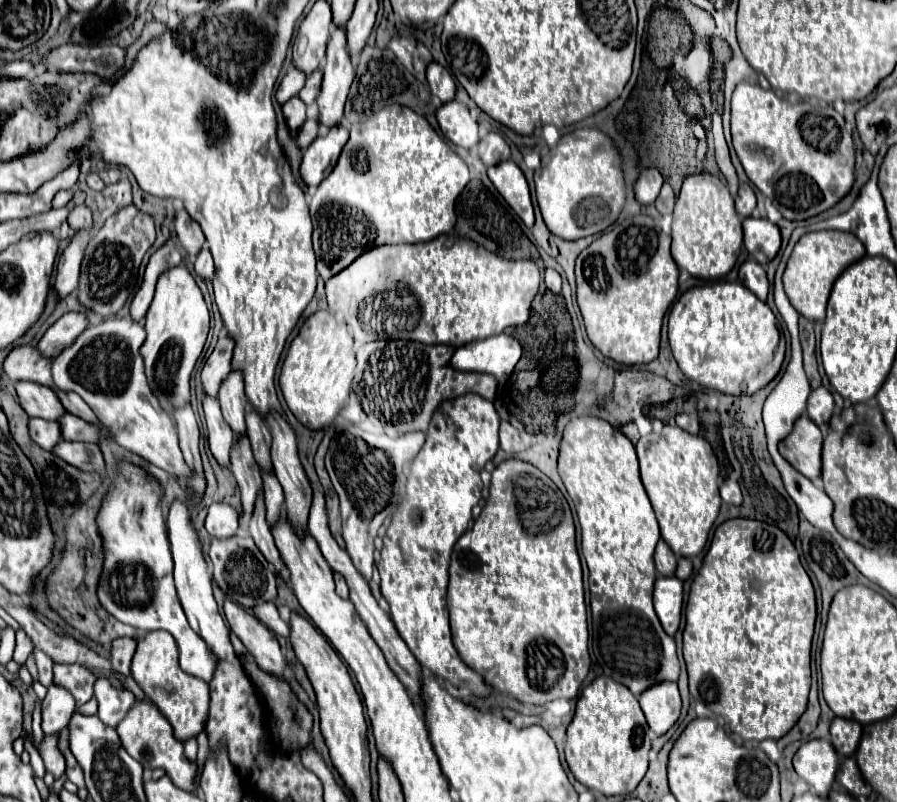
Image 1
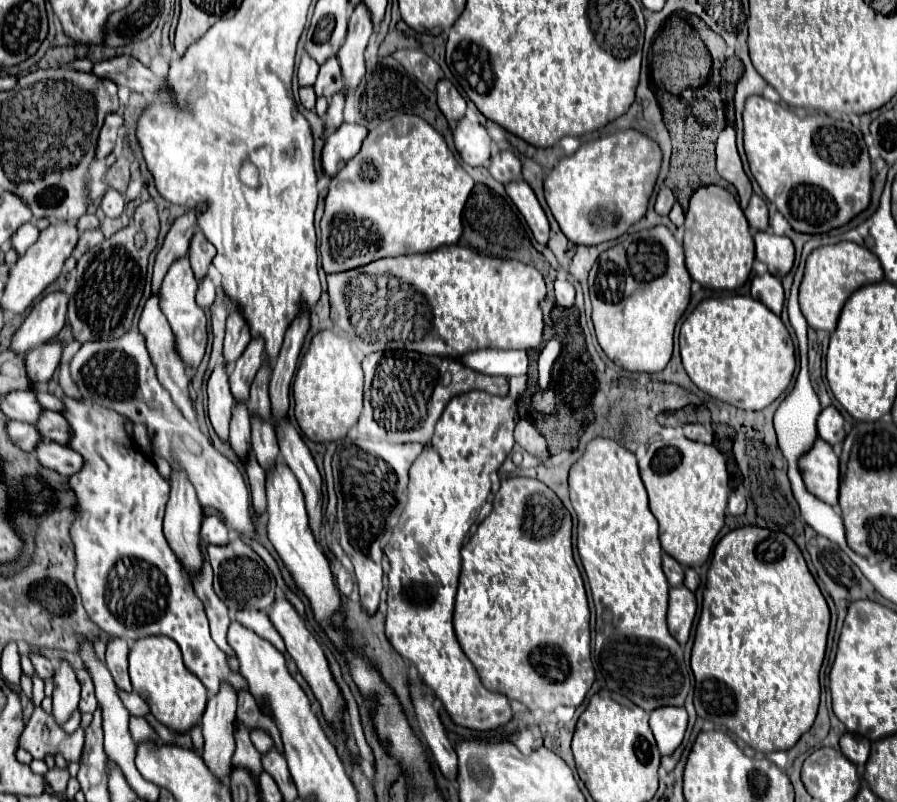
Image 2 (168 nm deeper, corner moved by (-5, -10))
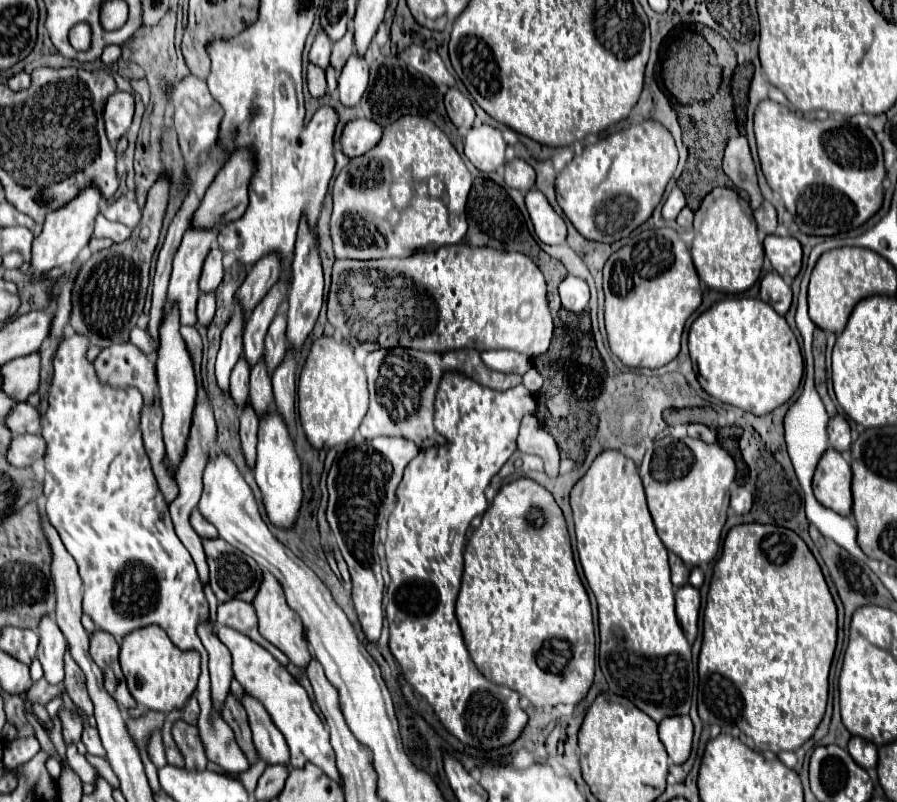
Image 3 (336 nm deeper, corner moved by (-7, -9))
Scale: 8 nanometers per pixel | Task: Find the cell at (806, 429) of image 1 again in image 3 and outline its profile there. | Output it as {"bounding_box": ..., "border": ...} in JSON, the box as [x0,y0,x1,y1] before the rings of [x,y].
{"bounding_box":[813,446,851,516],"border":[[[831,446],[821,456],[813,476],[815,498],[841,516],[851,514],[851,466]]]}

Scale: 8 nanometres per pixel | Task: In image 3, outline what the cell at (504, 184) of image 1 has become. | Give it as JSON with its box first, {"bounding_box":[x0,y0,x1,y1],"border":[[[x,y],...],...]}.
{"bounding_box":[525,188,567,244],"border":[[[533,188],[525,194],[525,206],[529,210],[535,234],[541,242],[545,242],[545,244],[563,244],[565,242],[565,236],[567,236],[565,222],[561,220],[561,216],[557,216],[557,212],[551,208],[547,198],[537,188]]]}

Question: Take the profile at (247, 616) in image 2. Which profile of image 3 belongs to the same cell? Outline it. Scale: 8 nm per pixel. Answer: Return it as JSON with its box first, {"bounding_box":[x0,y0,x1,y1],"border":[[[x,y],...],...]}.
{"bounding_box":[217,600,289,666],"border":[[[241,600],[219,604],[219,608],[217,608],[217,624],[239,630],[241,634],[249,636],[251,640],[255,640],[257,644],[267,648],[283,666],[289,664],[289,658],[259,634],[259,622],[257,622],[257,614],[255,614],[253,604],[247,604],[247,602],[241,602]]]}

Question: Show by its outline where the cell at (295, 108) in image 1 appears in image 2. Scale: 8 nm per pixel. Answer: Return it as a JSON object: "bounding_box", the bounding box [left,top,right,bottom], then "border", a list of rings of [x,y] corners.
{"bounding_box":[299,87,315,109],"border":[[[301,87],[299,89],[299,97],[301,97],[301,103],[307,107],[307,109],[315,109],[315,89],[313,87]]]}

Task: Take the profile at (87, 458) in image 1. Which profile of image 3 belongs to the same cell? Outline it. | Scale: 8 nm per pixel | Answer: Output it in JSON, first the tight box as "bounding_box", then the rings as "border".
{"bounding_box":[7,434,47,466],"border":[[[21,434],[13,438],[7,450],[7,460],[13,466],[33,466],[37,460],[45,458],[45,452],[47,452],[47,444],[43,436]]]}

